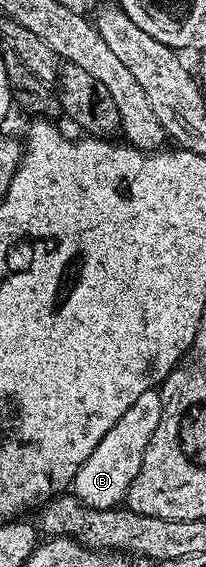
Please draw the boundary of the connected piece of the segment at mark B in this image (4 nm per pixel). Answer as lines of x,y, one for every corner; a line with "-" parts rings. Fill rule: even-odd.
159,389
142,392
142,396
122,412
122,420
118,420
102,440
98,440
98,448
90,452
86,464
82,464
76,473
71,485
75,498
95,510
117,509
127,499
130,484
134,484
134,476
138,476
138,468
142,468
142,456
146,456
158,420
162,420

